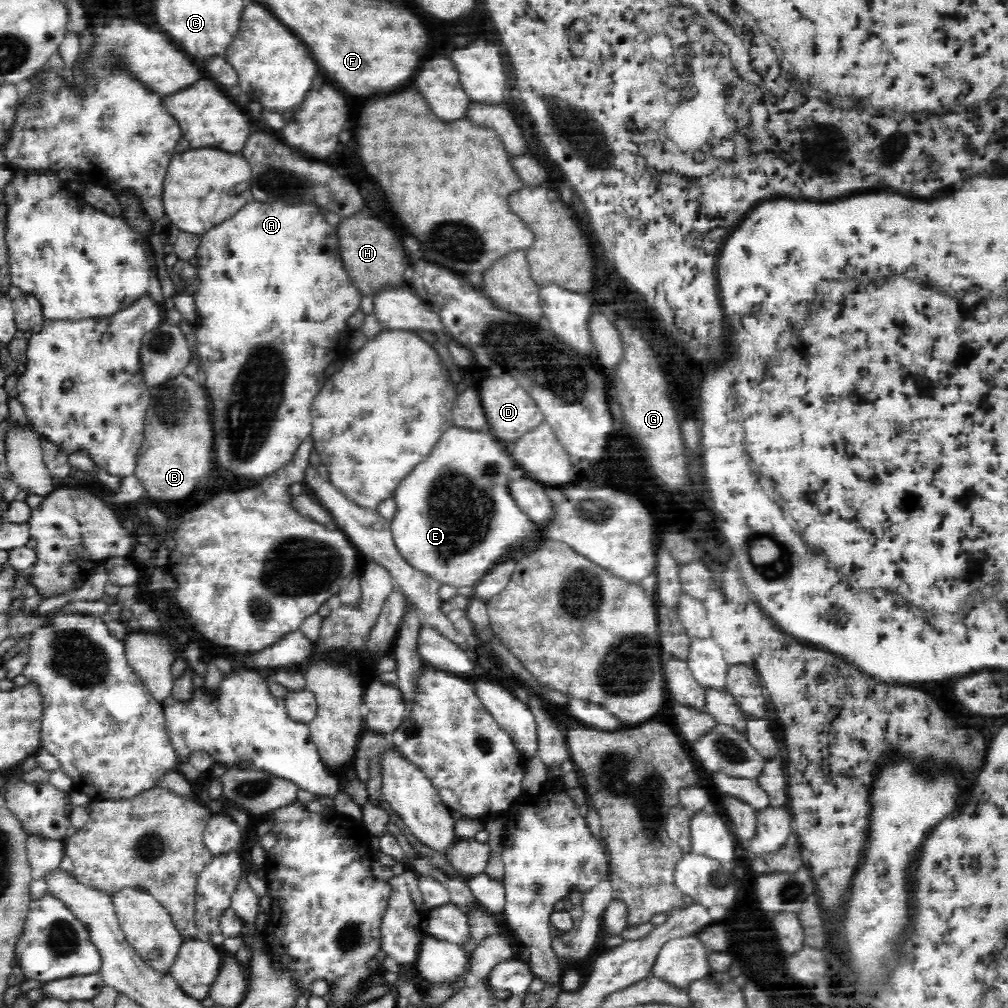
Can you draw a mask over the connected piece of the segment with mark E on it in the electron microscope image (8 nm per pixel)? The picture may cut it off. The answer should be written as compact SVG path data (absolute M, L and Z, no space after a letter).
M453 424L448 427L428 456L400 481L393 494L397 510L391 521L391 534L398 553L407 564L440 585L457 589L474 587L496 564L528 545L536 536L538 527L508 493L510 470L516 470L515 462L510 460L500 440L491 432L458 428Z

